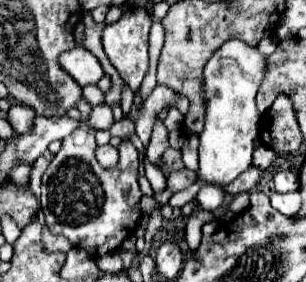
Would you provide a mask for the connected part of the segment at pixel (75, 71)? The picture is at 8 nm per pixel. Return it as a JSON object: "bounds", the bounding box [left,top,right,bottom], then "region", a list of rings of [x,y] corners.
{"bounds":[59,48,105,86],"region":[[[73,48],[59,56],[59,64],[63,70],[67,70],[81,86],[97,84],[105,72],[101,68],[101,62],[87,50],[87,48]]]}

